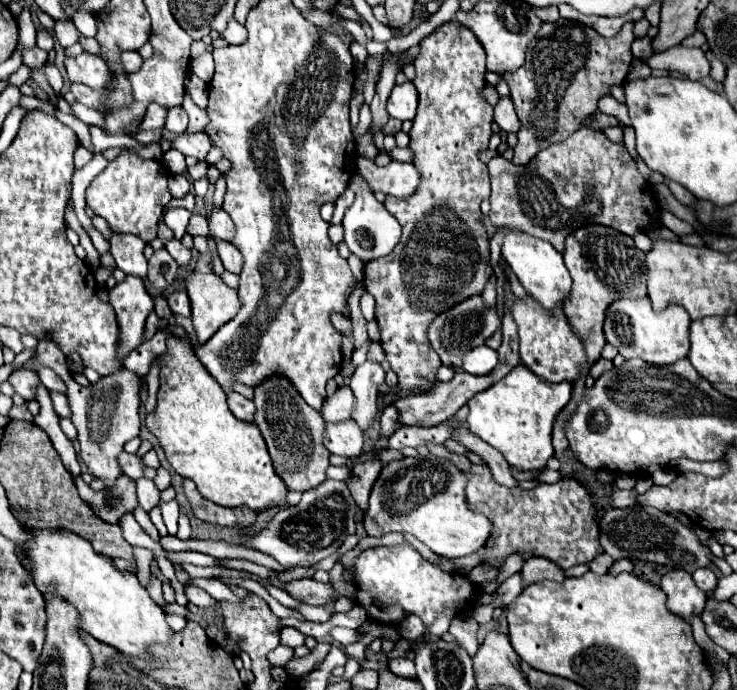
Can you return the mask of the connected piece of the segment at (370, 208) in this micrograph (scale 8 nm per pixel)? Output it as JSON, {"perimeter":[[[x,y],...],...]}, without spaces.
{"perimeter":[[[365,190],[357,192],[355,202],[347,208],[347,212],[343,216],[343,230],[345,230],[345,244],[363,262],[391,254],[391,250],[397,246],[397,242],[401,238],[399,222],[385,210],[385,206],[381,202],[377,202],[373,192],[365,192]]]}

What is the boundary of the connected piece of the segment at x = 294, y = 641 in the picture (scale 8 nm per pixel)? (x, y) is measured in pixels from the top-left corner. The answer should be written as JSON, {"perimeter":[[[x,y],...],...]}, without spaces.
{"perimeter":[[[283,628],[283,630],[281,630],[281,642],[283,642],[285,646],[291,646],[291,648],[303,646],[305,634],[301,634],[301,632],[295,630],[295,628]]]}

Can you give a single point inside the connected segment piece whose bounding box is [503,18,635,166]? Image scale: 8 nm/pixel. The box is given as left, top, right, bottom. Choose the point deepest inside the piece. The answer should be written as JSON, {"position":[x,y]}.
{"position":[569,66]}

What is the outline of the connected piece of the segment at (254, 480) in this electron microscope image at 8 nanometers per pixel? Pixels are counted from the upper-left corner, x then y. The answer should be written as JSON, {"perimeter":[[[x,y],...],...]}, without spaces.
{"perimeter":[[[169,336],[167,352],[155,360],[161,362],[157,408],[155,412],[147,414],[145,426],[159,440],[171,468],[179,476],[191,478],[197,484],[197,490],[201,492],[203,498],[221,506],[229,506],[229,508],[247,506],[255,512],[261,512],[281,504],[285,500],[287,488],[283,488],[283,482],[273,472],[271,458],[259,428],[255,428],[255,424],[243,424],[241,420],[235,420],[235,416],[227,408],[223,388],[219,388],[219,384],[213,380],[207,368],[203,368],[203,364],[199,362],[199,358],[191,348],[191,342],[187,338]]]}

